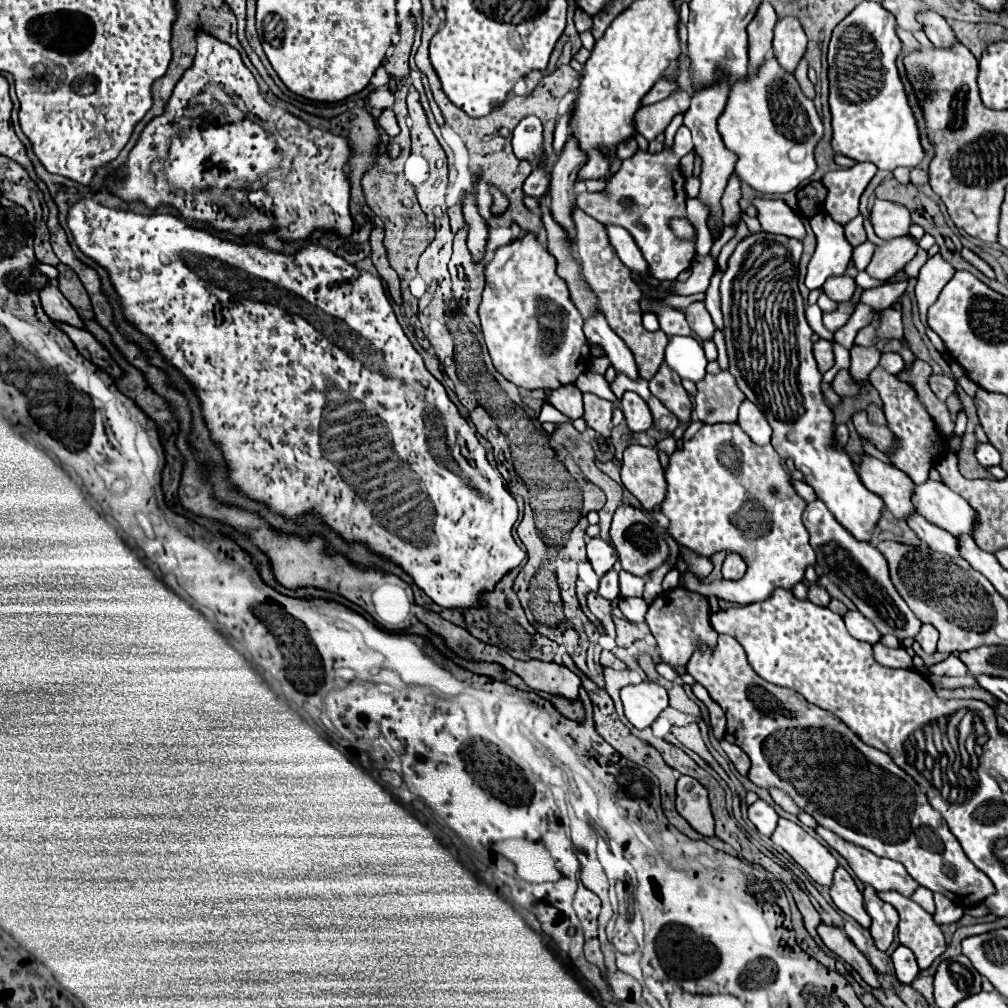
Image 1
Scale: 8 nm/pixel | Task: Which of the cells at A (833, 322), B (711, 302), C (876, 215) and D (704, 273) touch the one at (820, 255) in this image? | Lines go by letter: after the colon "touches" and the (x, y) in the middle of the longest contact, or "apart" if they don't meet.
A: apart
B: apart
C: apart
D: apart

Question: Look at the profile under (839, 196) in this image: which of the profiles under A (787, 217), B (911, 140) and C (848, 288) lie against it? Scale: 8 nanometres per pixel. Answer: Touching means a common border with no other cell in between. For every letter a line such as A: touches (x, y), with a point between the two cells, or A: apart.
A: apart
B: touches (869, 162)
C: apart

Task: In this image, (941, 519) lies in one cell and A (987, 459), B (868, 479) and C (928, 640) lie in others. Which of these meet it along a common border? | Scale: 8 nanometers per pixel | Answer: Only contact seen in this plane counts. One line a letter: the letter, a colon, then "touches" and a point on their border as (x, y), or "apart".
A: apart
B: touches (912, 499)
C: apart

